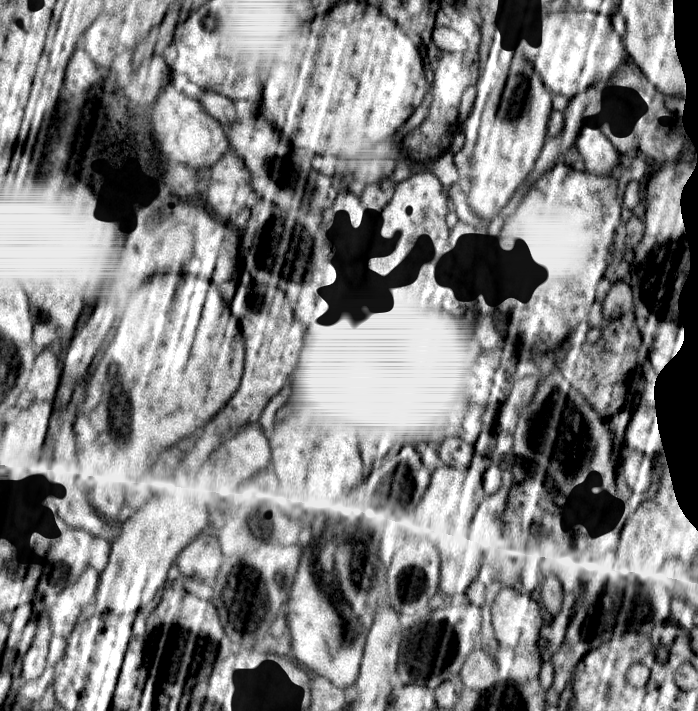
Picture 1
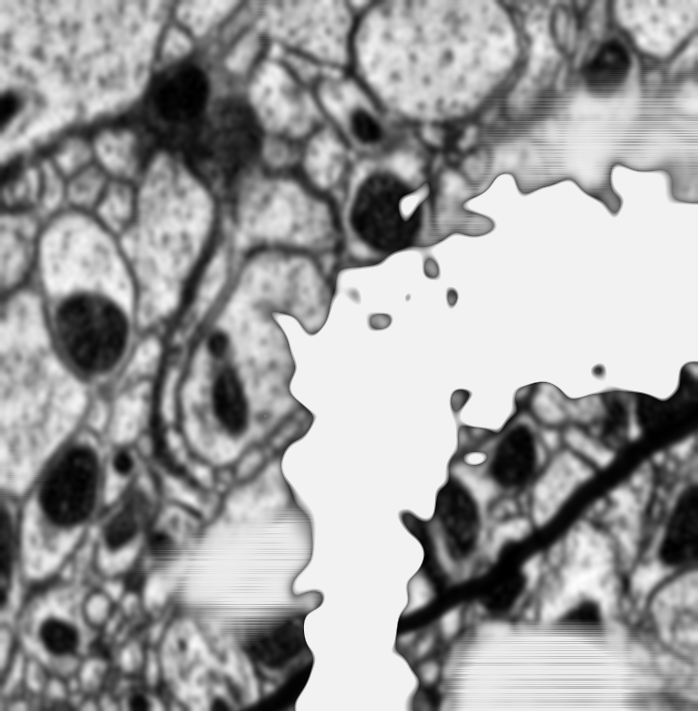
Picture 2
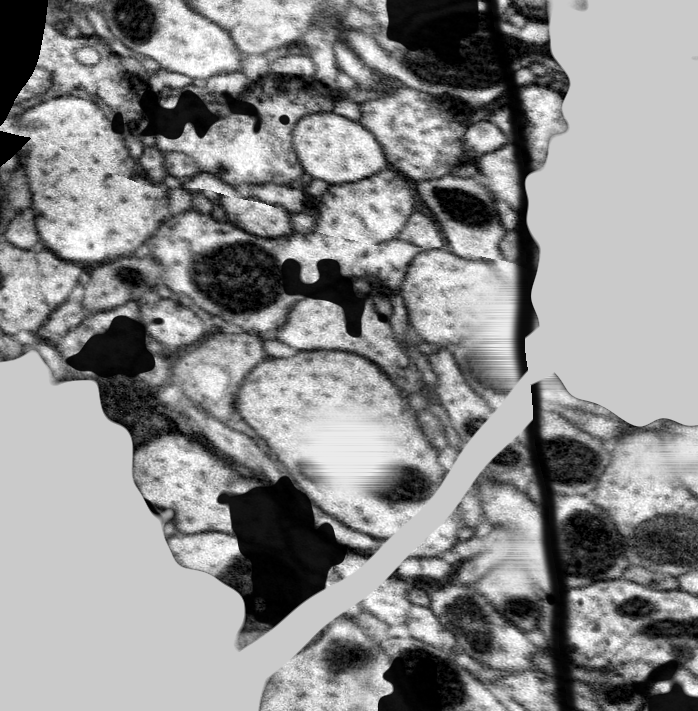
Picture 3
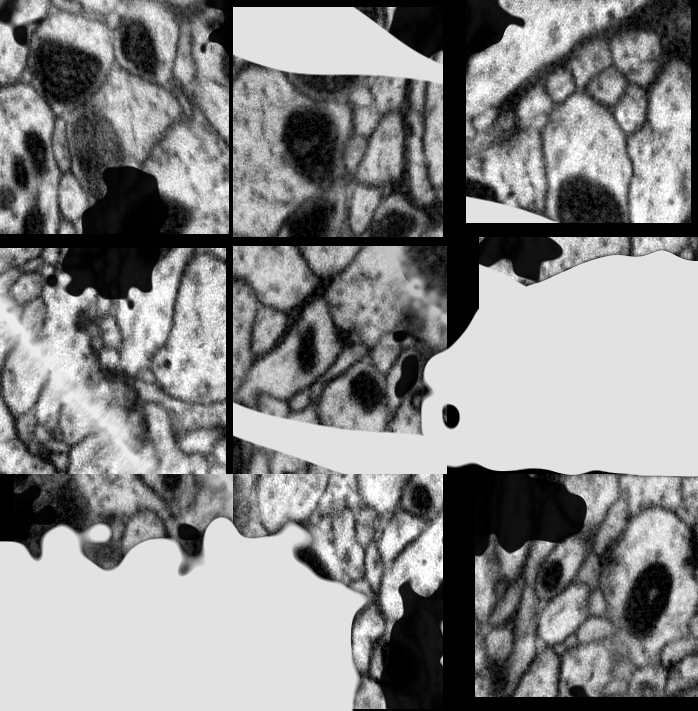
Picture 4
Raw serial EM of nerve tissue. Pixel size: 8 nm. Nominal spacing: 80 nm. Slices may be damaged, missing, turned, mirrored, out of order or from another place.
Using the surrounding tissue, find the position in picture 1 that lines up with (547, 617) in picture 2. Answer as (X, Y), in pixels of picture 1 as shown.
(476, 686)

